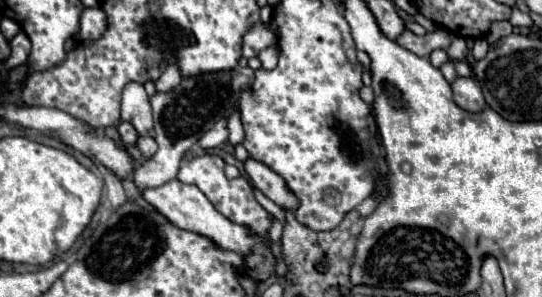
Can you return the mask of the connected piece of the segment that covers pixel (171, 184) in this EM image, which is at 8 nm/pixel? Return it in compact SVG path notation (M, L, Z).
M173 179L173 181L167 181L165 185L161 187L155 187L155 189L143 189L141 191L141 197L153 205L159 213L163 213L169 221L173 221L173 225L181 227L181 229L189 229L193 233L199 233L207 239L211 239L215 245L223 247L223 249L229 249L229 251L235 251L235 253L241 253L245 257L245 269L249 273L249 277L253 277L255 281L265 281L269 275L275 273L275 257L271 255L271 249L269 249L269 239L267 237L257 237L257 235L251 235L245 227L241 225L233 225L227 217L221 217L221 213L217 213L217 209L211 205L211 201L195 187L195 185L183 185L181 181Z

